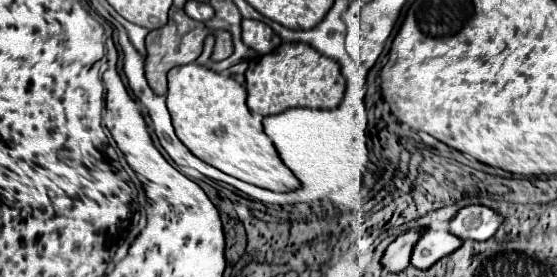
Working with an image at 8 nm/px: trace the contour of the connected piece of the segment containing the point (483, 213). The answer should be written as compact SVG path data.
M465 206L451 220L447 230L465 240L487 240L501 224L501 216L485 206Z

